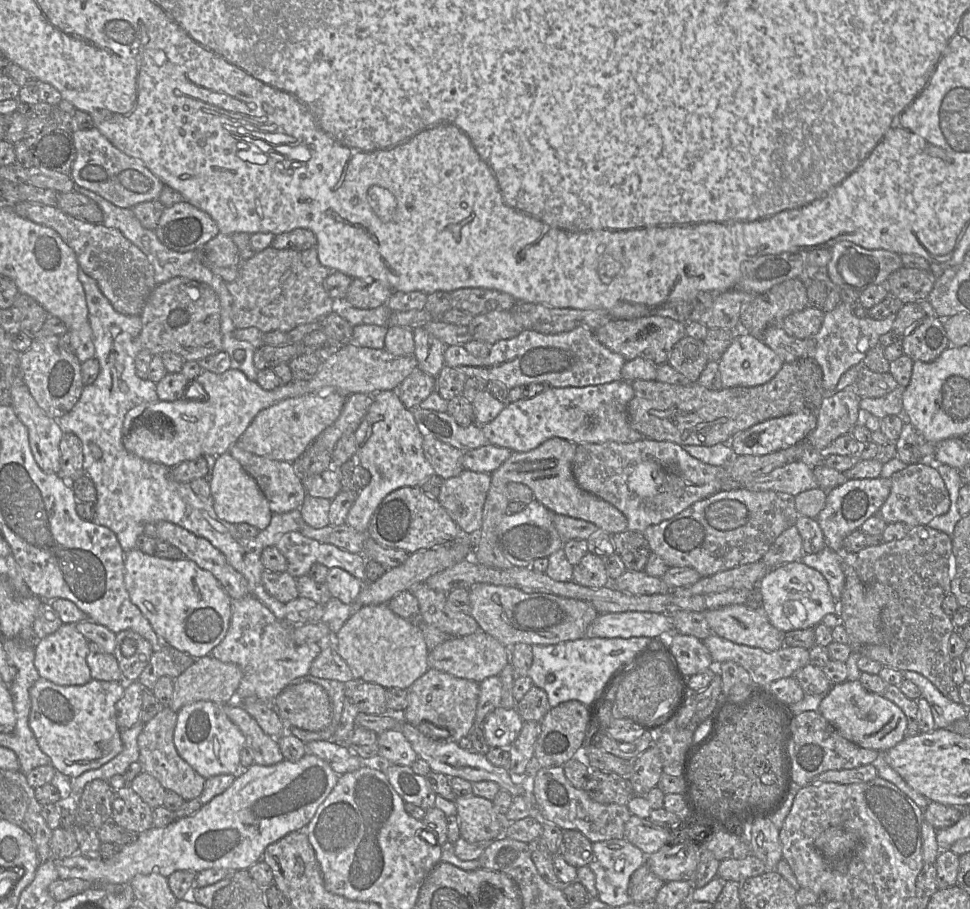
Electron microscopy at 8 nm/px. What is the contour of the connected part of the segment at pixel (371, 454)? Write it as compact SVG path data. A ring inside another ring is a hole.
M381 391L373 395L373 402L354 435L355 462L370 473L371 480L359 490L345 523L358 532L366 533L373 513L389 493L401 487L420 487L436 474L424 456L423 436L412 411L402 404L396 391Z

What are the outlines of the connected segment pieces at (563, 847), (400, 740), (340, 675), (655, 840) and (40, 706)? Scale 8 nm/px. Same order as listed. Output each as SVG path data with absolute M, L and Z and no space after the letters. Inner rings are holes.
M563 830L559 854L571 866L588 866L593 859L593 843L577 830Z
M399 729L378 734L378 755L390 764L411 766L418 758L410 743Z
M334 647L323 649L313 660L309 675L347 683L355 679L348 664L336 652Z
M631 815L624 827L624 838L638 847L646 856L669 843L670 830L649 819Z
M39 678L30 688L31 710L29 726L41 750L49 756L56 771L74 779L84 772L98 769L116 757L123 749L121 729L117 725L116 703L123 697L124 681L91 679L84 685L60 686Z

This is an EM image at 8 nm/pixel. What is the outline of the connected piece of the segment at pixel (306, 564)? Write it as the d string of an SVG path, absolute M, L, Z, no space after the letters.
M292 531L283 534L276 542L275 547L287 560L286 571L296 579L300 576L307 575L313 564L322 564L328 569L335 567L341 568L350 573L355 578L359 579L361 582L363 582L363 584L372 583L367 582L366 580L366 559L362 554L350 553L332 544L321 543L317 540L302 535L299 531Z

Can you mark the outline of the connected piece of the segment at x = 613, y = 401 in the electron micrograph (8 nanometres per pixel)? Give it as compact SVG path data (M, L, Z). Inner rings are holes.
M624 380L586 387L549 387L533 398L506 403L501 413L491 422L482 425L481 430L489 444L511 449L514 453L534 450L555 437L576 445L605 442L633 443L644 439L641 433L631 427L628 420L627 408L633 396L631 383Z

